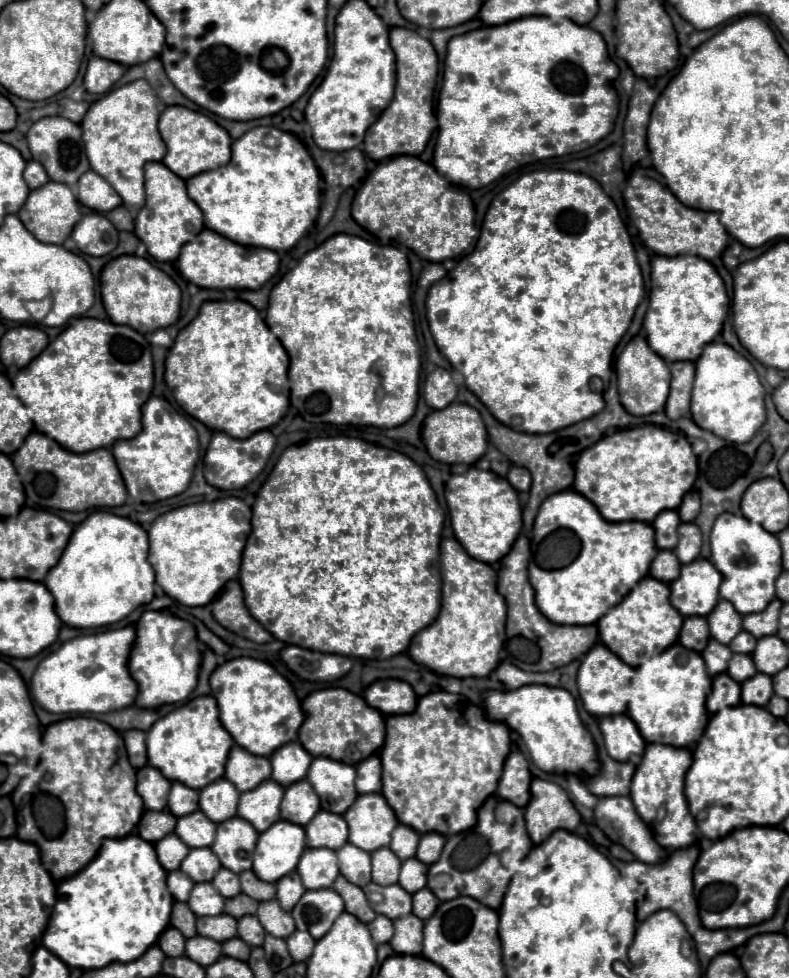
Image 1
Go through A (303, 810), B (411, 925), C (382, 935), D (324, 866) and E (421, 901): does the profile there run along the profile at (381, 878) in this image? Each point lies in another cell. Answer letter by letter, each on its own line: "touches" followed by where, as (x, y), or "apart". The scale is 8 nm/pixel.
A: apart
B: apart
C: apart
D: apart
E: apart

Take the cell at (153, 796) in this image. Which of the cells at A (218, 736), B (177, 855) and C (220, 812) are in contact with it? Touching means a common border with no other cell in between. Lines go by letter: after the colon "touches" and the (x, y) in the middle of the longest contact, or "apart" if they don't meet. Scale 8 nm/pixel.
A: touches (161, 772)
B: apart
C: apart

